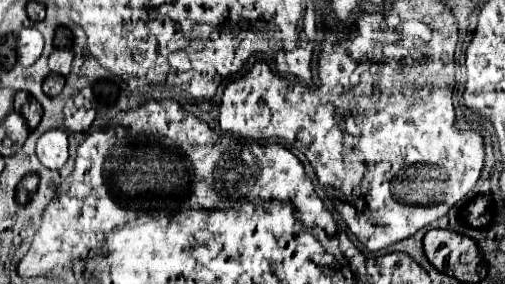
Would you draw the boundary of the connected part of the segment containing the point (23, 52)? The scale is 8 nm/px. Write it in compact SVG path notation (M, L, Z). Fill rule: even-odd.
M34 27L22 29L18 35L18 57L22 65L32 65L40 55L42 55L44 39L42 33L36 31Z

